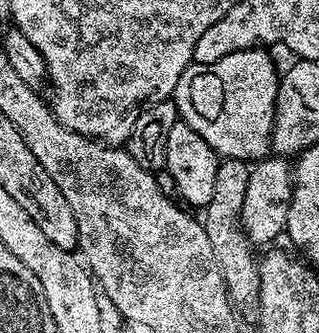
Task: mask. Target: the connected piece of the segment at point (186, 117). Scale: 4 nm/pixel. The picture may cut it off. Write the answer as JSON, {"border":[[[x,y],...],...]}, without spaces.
{"border":[[[250,48],[229,54],[216,64],[193,62],[177,82],[173,99],[180,121],[193,126],[220,157],[251,162],[268,153],[280,73],[275,72],[267,52]]]}

